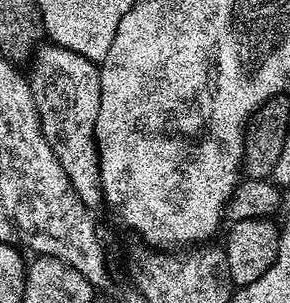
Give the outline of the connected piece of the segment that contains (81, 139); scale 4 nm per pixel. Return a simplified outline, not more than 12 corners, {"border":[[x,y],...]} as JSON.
{"border":[[43,44],[36,112],[80,200],[104,202],[99,63]]}

